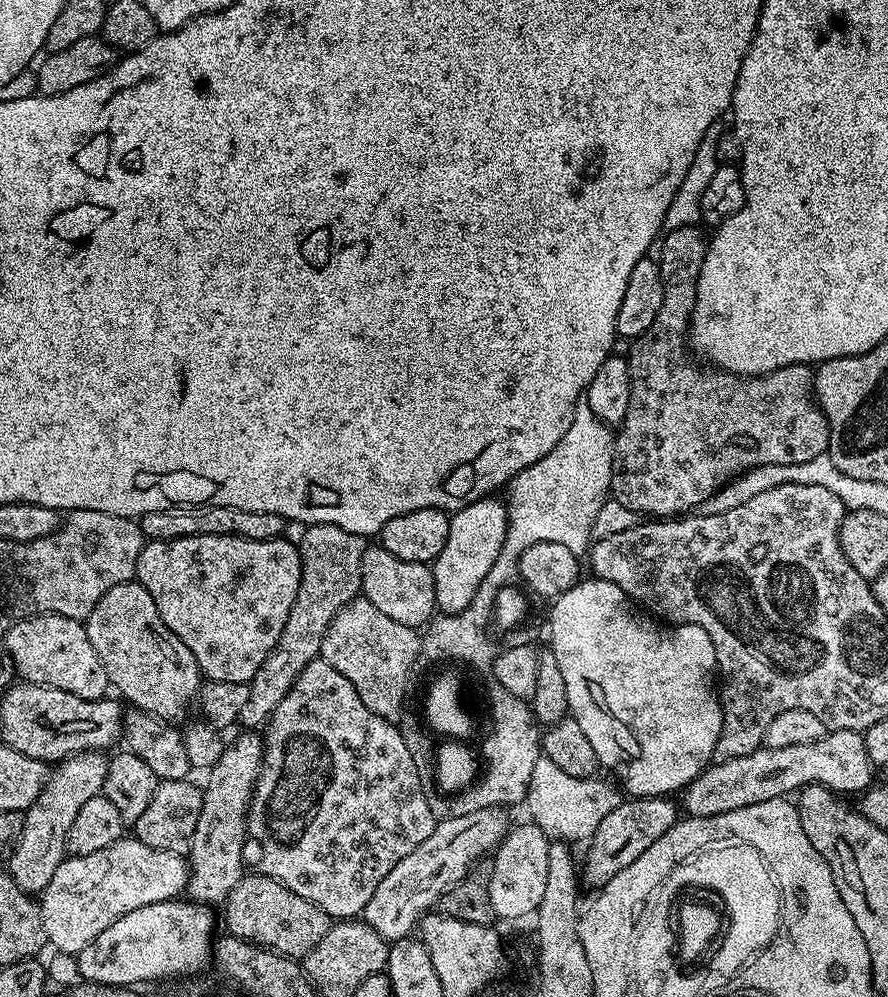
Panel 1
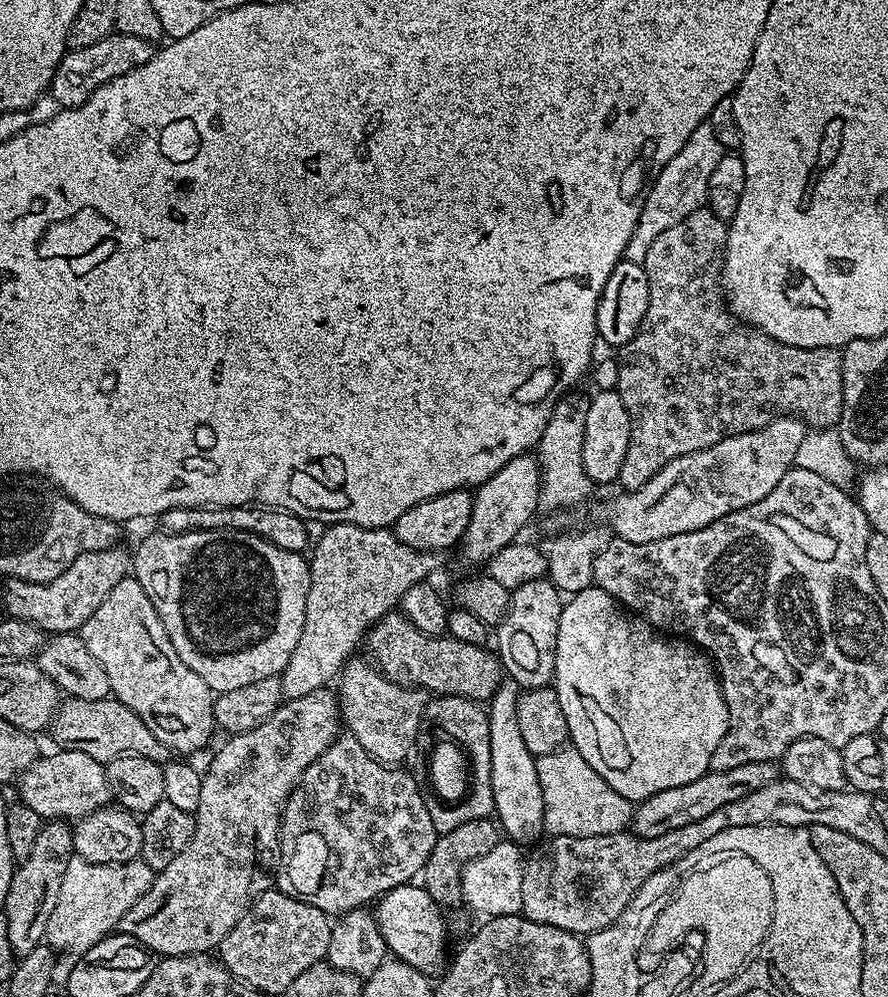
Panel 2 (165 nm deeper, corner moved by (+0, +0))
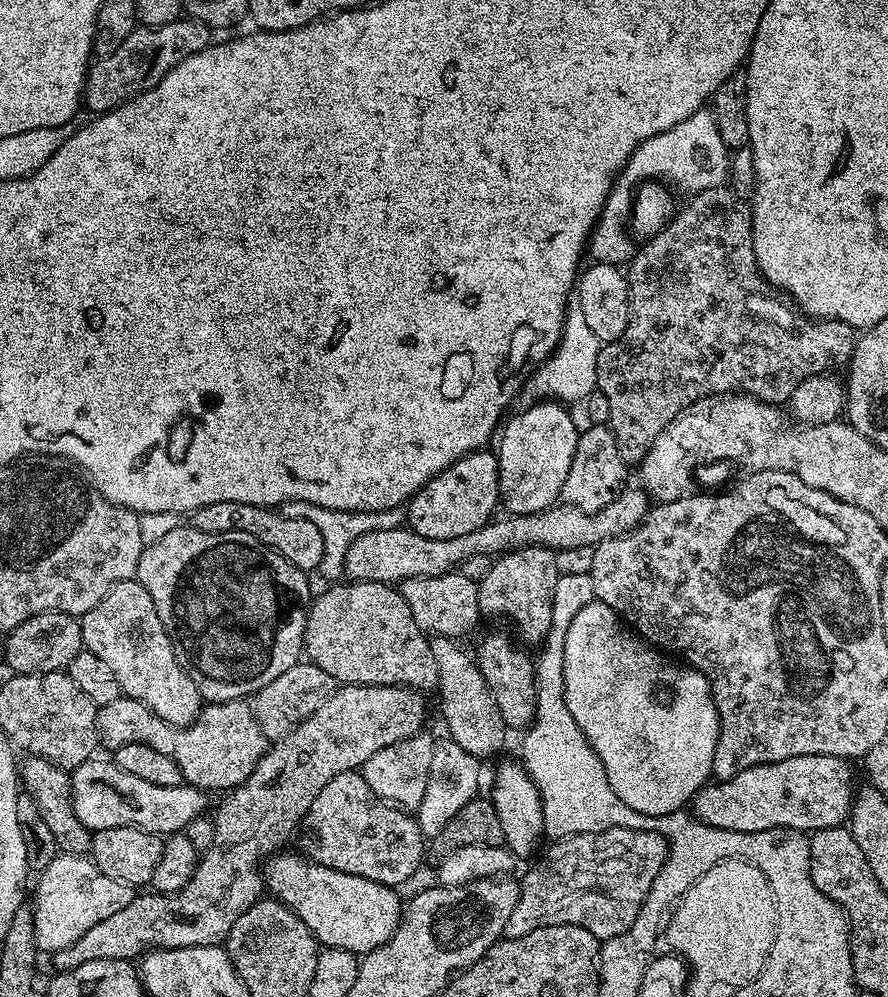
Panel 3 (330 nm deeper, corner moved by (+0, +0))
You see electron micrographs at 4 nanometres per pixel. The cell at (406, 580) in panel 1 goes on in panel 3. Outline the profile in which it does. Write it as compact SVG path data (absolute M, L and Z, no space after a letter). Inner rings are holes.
M432 636L430 643L434 662L438 662L438 693L440 692L440 716L448 727L447 735L466 754L475 756L477 761L484 762L504 744L506 725L498 710L498 702L494 702L494 694L490 694L490 686L486 686L486 678L482 678L480 668L475 659L464 648L459 648L457 641L450 636Z

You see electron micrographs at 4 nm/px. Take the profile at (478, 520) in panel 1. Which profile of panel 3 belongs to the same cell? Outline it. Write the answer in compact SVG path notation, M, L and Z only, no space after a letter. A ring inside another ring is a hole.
M552 398L532 403L536 404L522 409L517 416L509 415L499 433L500 504L505 513L513 516L541 512L560 500L560 491L566 486L566 474L570 474L570 462L574 462L574 450L580 437L563 403Z

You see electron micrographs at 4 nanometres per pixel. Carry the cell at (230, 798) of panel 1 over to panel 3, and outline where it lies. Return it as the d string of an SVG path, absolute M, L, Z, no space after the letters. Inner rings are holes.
M345 684L337 687L327 700L310 714L290 733L281 740L275 741L265 751L264 757L254 766L250 778L236 788L231 789L223 797L224 801L214 811L214 840L210 850L206 850L198 862L196 872L186 882L182 891L174 894L133 895L132 901L118 914L110 914L110 918L102 918L78 942L70 942L62 950L51 953L53 969L56 972L69 972L82 962L95 960L127 960L135 961L153 948L185 948L186 946L210 946L227 941L234 922L250 906L261 899L265 891L262 875L262 861L266 854L283 849L284 844L292 836L292 831L301 827L302 821L308 815L310 806L314 806L314 798L334 778L343 772L359 769L378 750L386 746L394 746L394 742L402 742L411 736L417 736L425 727L424 719L428 716L428 704L425 693L417 692L415 688L399 688L385 684Z

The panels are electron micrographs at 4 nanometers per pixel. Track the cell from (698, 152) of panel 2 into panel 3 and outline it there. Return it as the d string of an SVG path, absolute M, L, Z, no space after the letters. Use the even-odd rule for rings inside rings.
M702 107L690 114L690 118L678 122L678 126L670 126L670 130L654 134L654 138L646 138L646 142L630 154L625 167L628 176L636 176L637 186L645 182L659 182L677 193L695 194L719 188L727 181L729 159L730 150L722 142L722 134L718 134L718 122L714 122L707 107Z

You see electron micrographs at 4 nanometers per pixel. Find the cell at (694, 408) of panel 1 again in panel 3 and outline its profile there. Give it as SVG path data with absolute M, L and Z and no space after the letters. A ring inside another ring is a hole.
M721 186L702 190L691 197L692 200L684 209L677 211L672 219L665 224L663 230L655 236L645 239L644 244L635 249L630 263L626 268L628 278L628 325L626 330L616 340L609 340L603 345L598 354L598 370L596 371L596 386L599 395L608 399L608 417L606 423L612 429L614 438L618 442L618 454L622 454L625 464L629 466L639 465L644 455L652 448L652 443L662 434L662 430L675 416L688 407L693 398L715 398L729 394L741 396L755 396L757 400L764 400L767 404L777 406L791 401L794 390L806 378L822 376L831 373L832 368L843 369L851 360L856 345L857 329L852 328L846 322L837 320L821 320L813 318L797 310L787 299L773 294L771 291L763 292L766 281L760 275L760 267L756 265L754 258L754 242L752 241L752 205L745 197L732 192L731 187Z

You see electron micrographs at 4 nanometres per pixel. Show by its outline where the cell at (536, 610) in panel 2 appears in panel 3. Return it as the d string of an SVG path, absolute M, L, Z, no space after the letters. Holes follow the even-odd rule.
M513 548L511 552L495 557L488 572L478 581L480 611L487 615L489 612L492 616L509 616L516 627L515 635L525 645L539 646L544 643L552 625L550 614L554 602L554 586L560 575L556 552L553 549Z

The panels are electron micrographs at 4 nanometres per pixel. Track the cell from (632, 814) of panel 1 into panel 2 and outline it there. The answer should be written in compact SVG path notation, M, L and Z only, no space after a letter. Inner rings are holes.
M750 762L746 766L734 766L734 770L710 770L702 778L694 778L694 782L686 782L686 786L674 786L670 790L662 790L662 794L654 794L639 801L632 814L631 831L642 838L658 838L658 834L666 834L670 830L687 826L690 822L698 822L698 818L706 818L706 814L726 806L726 802L738 802L746 798L746 794L762 790L762 786L777 779L777 776L775 763Z

